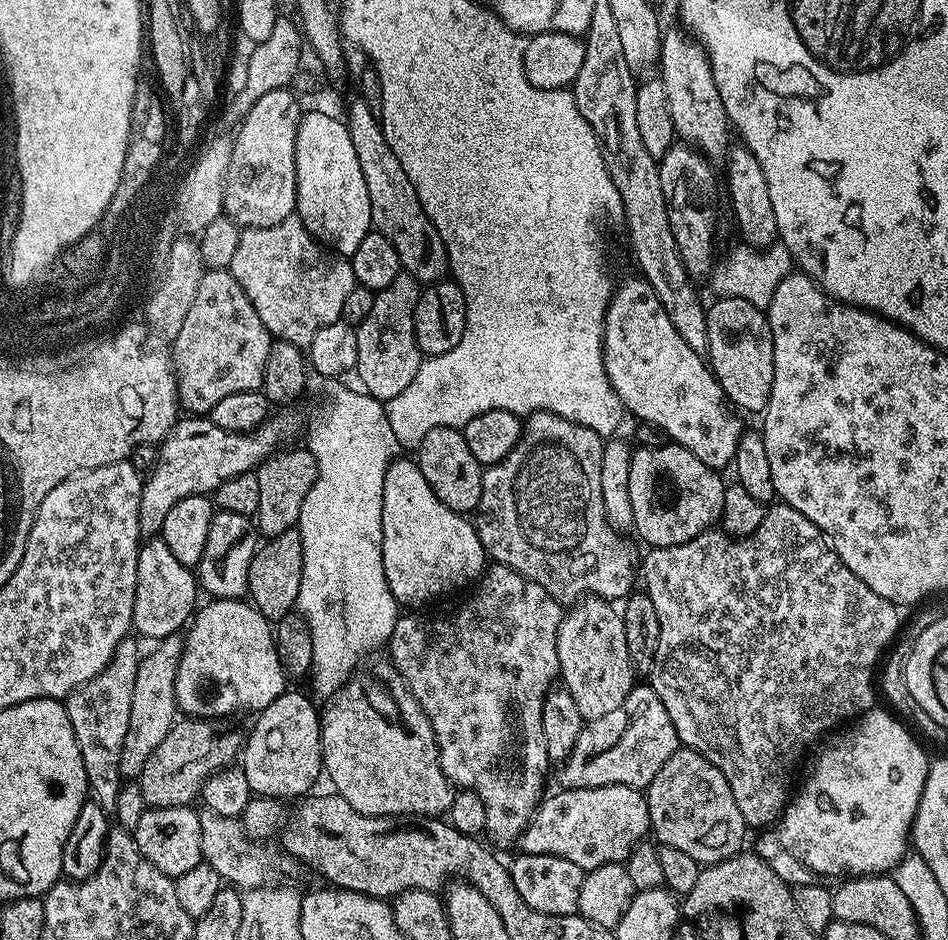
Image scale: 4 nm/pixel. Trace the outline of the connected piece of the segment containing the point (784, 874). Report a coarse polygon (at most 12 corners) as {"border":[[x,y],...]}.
{"border":[[891,711],[831,737],[755,855],[790,886],[884,874],[930,756]]}

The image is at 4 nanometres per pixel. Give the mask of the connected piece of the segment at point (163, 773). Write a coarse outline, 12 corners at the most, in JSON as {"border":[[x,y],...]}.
{"border":[[180,718],[146,758],[149,808],[188,806],[245,737],[224,718]]}

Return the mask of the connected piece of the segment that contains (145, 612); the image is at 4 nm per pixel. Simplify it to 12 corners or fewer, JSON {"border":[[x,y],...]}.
{"border":[[162,538],[140,545],[133,629],[175,636],[197,611],[198,576]]}

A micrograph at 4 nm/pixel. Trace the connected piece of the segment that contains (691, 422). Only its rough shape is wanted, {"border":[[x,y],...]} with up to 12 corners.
{"border":[[642,278],[604,319],[637,421],[727,469],[741,417]]}

